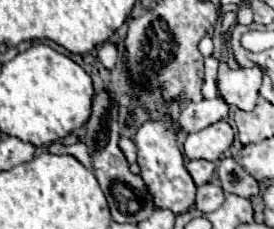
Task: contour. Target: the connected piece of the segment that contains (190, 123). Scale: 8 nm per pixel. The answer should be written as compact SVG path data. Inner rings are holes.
M216 96L214 100L200 100L200 102L188 102L178 118L178 126L184 132L198 132L218 120L224 120L228 116L228 104L222 96Z

